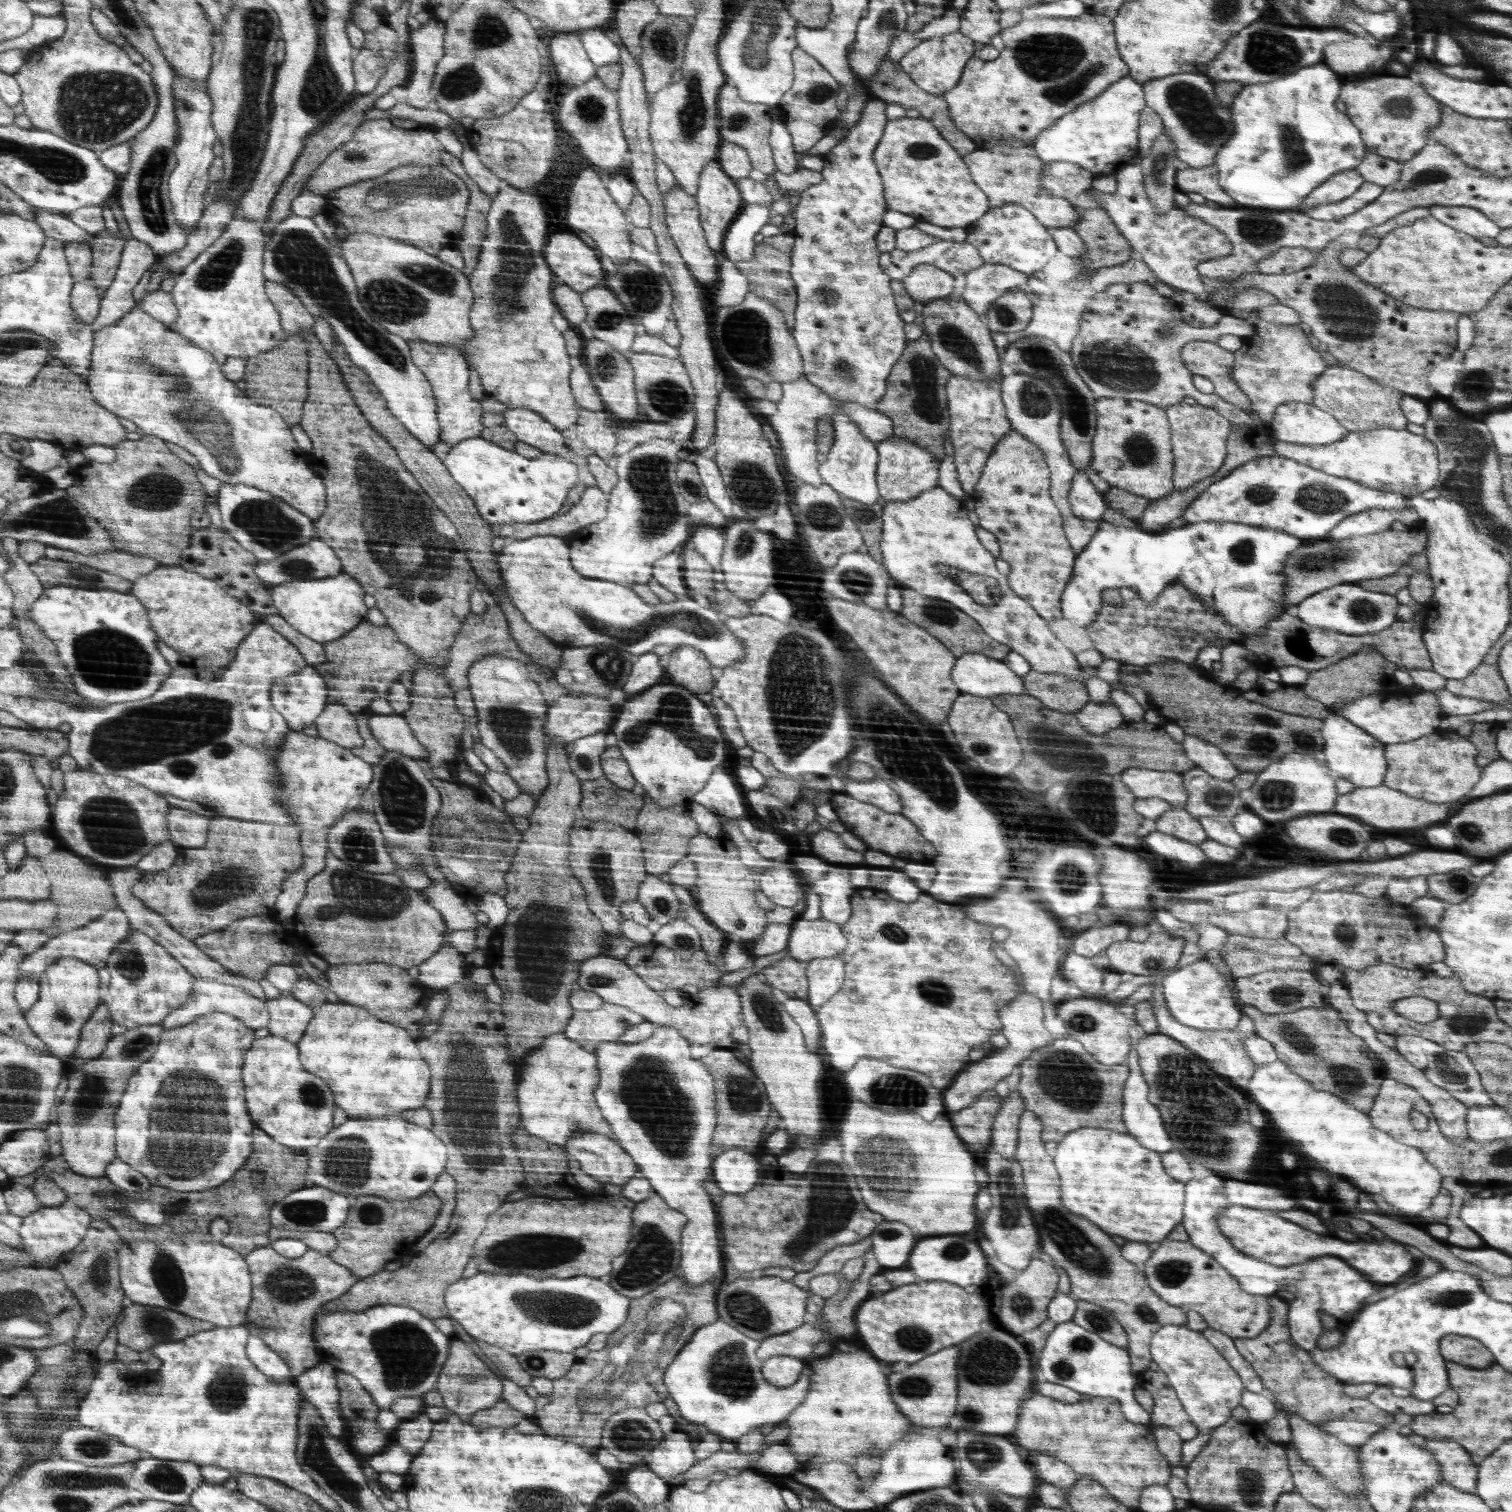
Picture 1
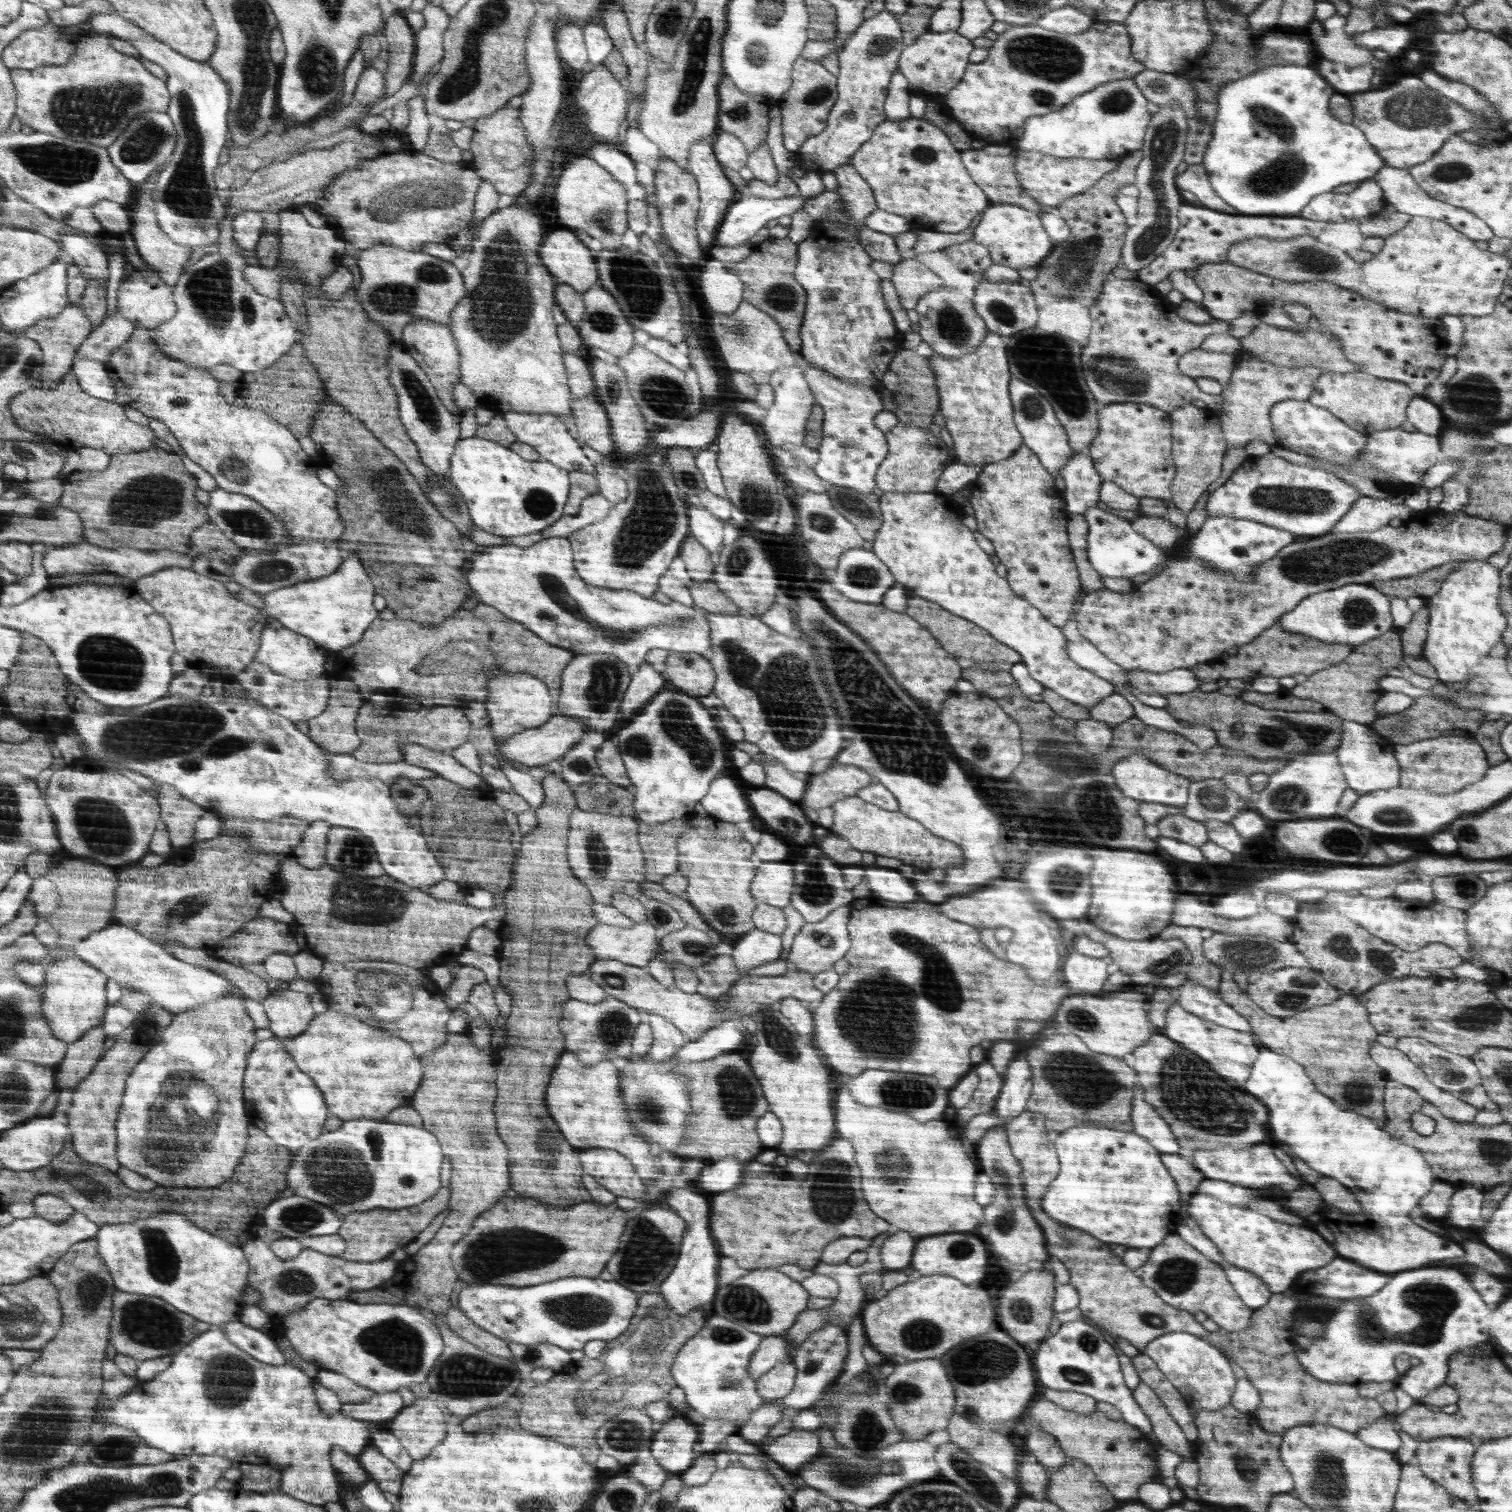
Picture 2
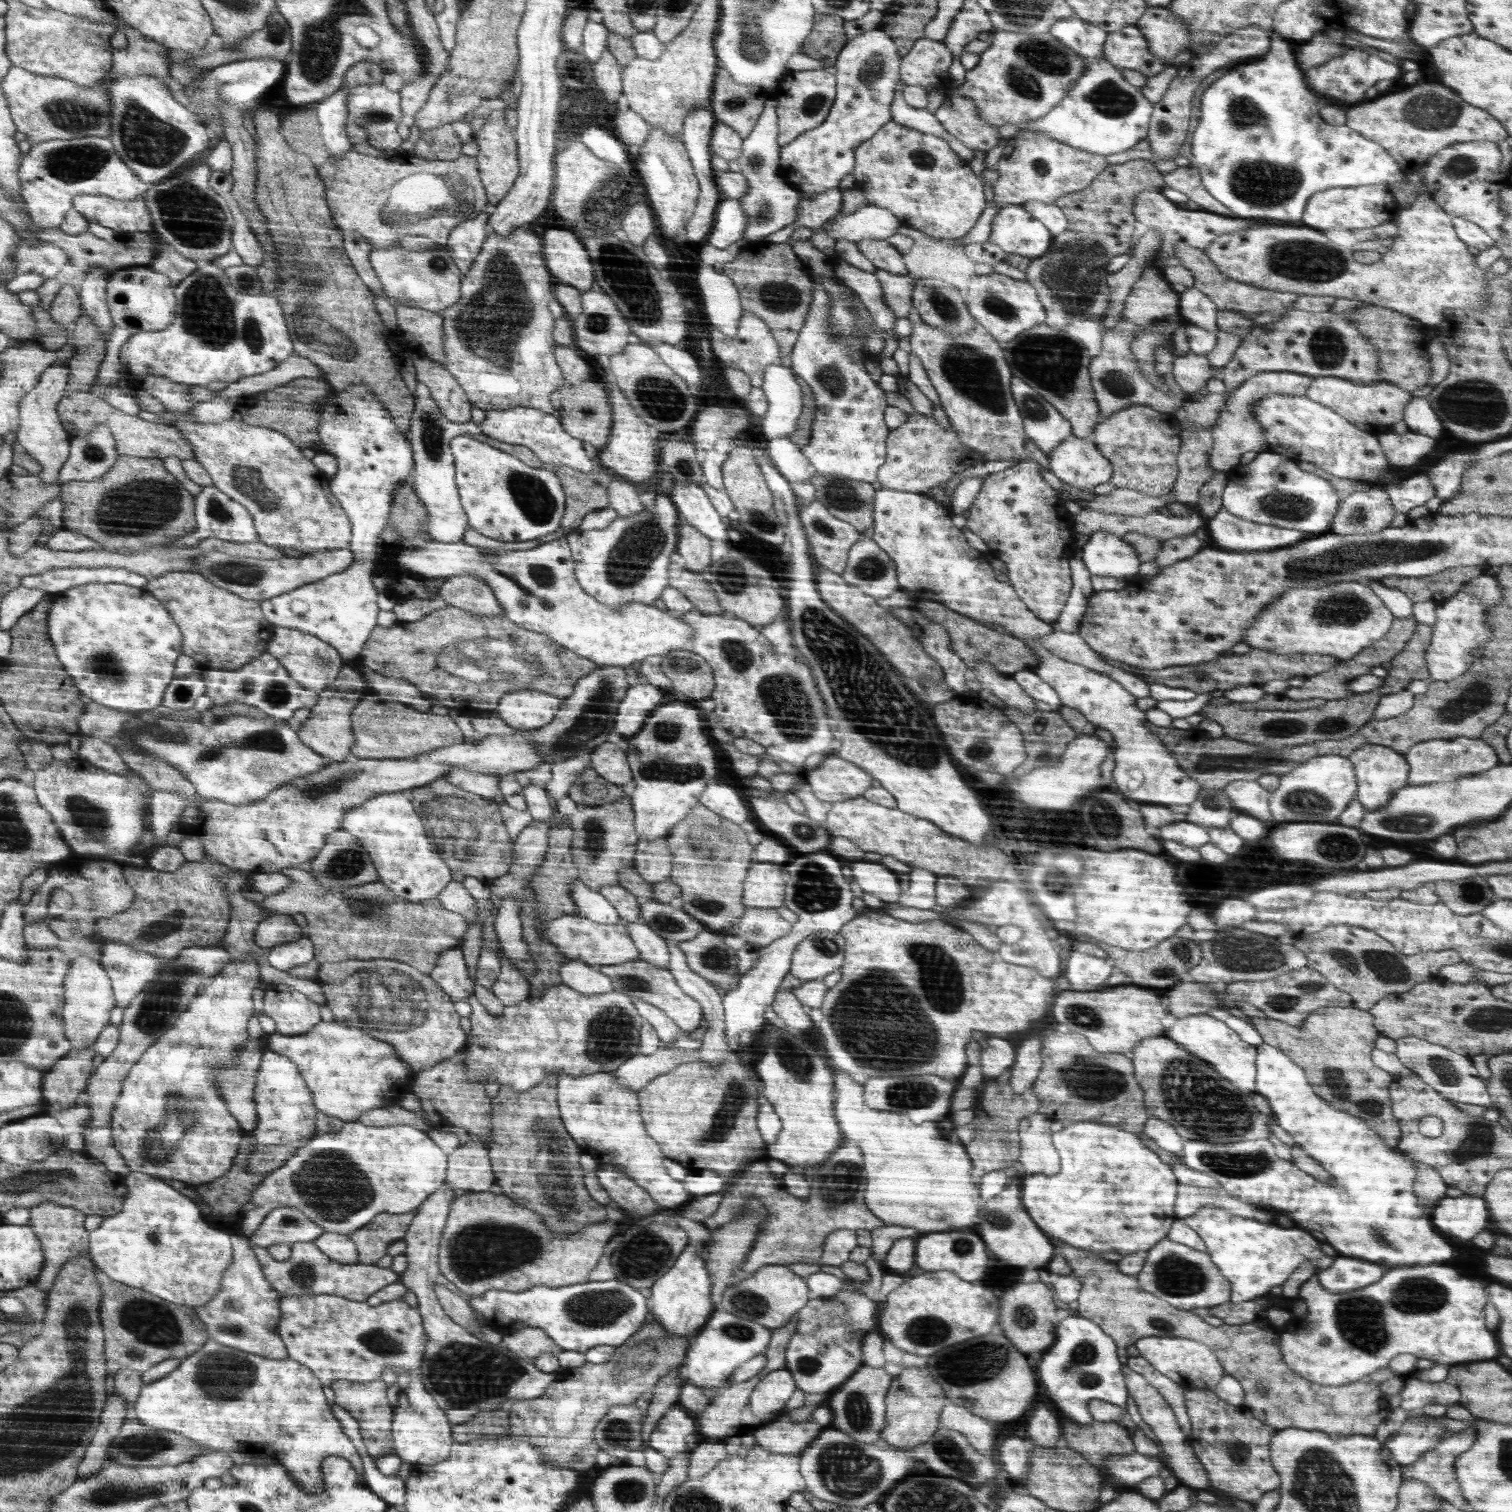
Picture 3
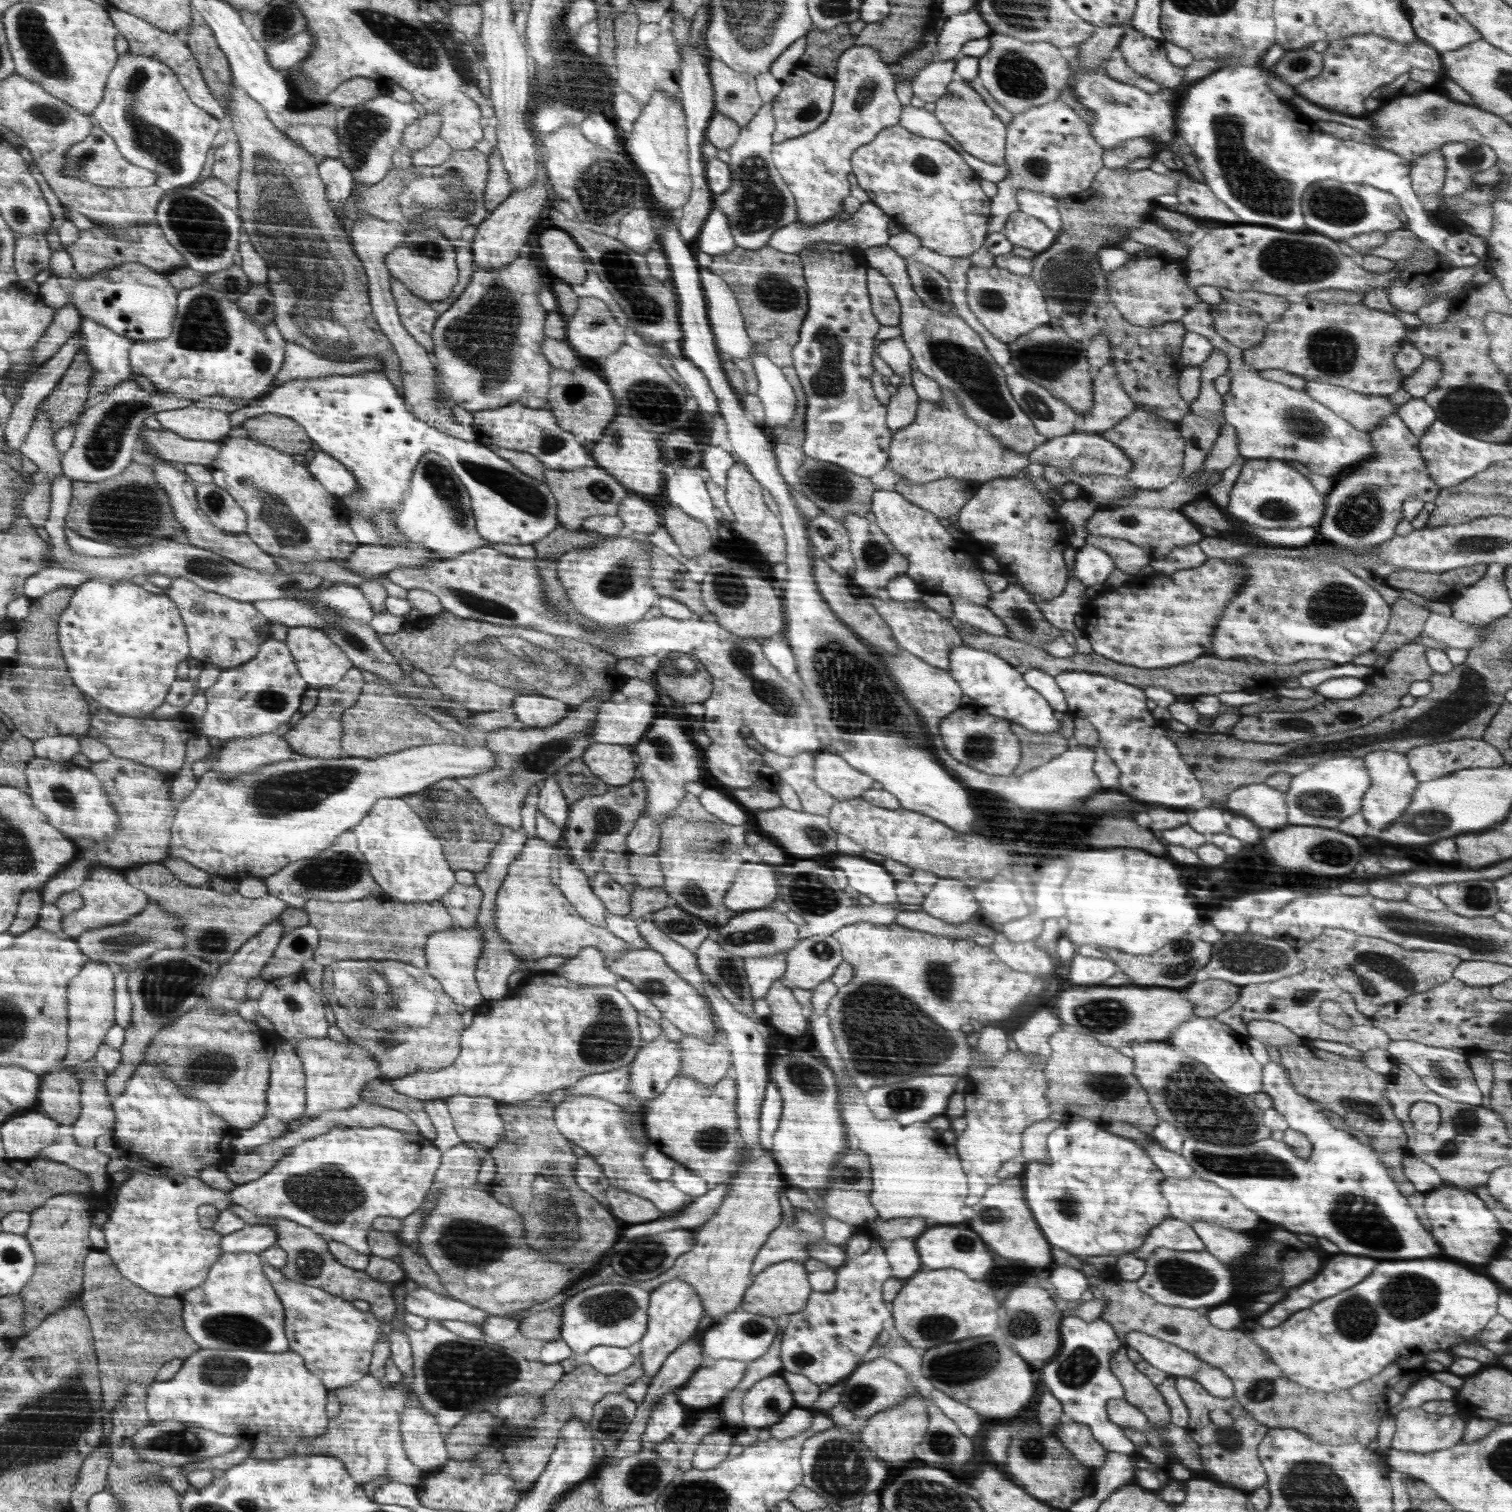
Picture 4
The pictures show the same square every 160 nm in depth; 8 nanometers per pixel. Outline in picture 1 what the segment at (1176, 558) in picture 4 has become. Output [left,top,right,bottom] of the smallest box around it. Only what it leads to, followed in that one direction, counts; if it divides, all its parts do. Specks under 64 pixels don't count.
[1088,398,1175,500]

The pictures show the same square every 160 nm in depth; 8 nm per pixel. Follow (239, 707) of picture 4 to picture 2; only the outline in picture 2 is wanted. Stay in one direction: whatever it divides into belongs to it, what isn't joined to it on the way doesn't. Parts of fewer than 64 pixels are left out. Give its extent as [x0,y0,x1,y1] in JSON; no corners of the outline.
[223,660,330,723]

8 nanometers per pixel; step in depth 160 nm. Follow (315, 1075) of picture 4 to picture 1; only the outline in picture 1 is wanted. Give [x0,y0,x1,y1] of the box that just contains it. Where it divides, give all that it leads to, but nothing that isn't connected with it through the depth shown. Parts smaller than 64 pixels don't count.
[297,1002,430,1116]

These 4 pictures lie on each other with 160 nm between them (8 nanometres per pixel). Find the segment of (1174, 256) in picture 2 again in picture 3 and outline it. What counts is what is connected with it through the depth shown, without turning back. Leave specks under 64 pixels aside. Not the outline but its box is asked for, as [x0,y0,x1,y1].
[1133,190,1262,256]

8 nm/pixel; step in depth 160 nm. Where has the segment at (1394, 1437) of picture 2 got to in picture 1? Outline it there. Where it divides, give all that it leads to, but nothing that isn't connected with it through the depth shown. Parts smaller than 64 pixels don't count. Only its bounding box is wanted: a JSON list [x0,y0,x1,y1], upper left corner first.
[1316,1419,1388,1447]

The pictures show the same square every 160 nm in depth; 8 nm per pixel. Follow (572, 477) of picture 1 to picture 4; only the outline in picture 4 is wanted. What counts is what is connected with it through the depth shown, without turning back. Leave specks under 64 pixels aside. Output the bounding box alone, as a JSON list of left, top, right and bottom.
[230,371,559,545]

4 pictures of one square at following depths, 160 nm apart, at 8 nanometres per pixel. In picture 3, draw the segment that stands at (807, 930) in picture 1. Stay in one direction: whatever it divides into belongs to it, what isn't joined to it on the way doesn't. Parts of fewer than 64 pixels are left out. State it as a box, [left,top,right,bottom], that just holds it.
[789,931,846,982]

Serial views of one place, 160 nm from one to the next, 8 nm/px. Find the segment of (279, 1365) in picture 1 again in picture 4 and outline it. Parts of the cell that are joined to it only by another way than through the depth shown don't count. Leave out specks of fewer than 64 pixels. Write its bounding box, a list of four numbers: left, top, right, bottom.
[178,1252,290,1352]

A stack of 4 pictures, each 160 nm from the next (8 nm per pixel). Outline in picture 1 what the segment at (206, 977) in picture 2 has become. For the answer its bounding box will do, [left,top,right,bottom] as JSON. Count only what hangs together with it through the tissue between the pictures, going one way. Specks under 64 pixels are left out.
[19,907,269,1030]

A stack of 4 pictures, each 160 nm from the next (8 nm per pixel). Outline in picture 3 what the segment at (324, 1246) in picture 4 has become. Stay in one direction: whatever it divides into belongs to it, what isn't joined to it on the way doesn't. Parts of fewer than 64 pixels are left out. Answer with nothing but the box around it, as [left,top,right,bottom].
[249,1242,400,1301]

